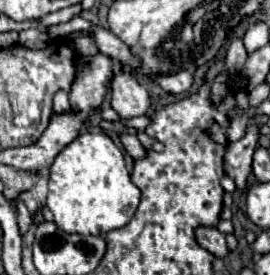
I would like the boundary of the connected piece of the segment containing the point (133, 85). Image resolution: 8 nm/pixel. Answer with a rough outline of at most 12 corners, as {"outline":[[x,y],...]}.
{"outline":[[132,72],[112,78],[112,108],[120,118],[144,116],[148,90]]}

